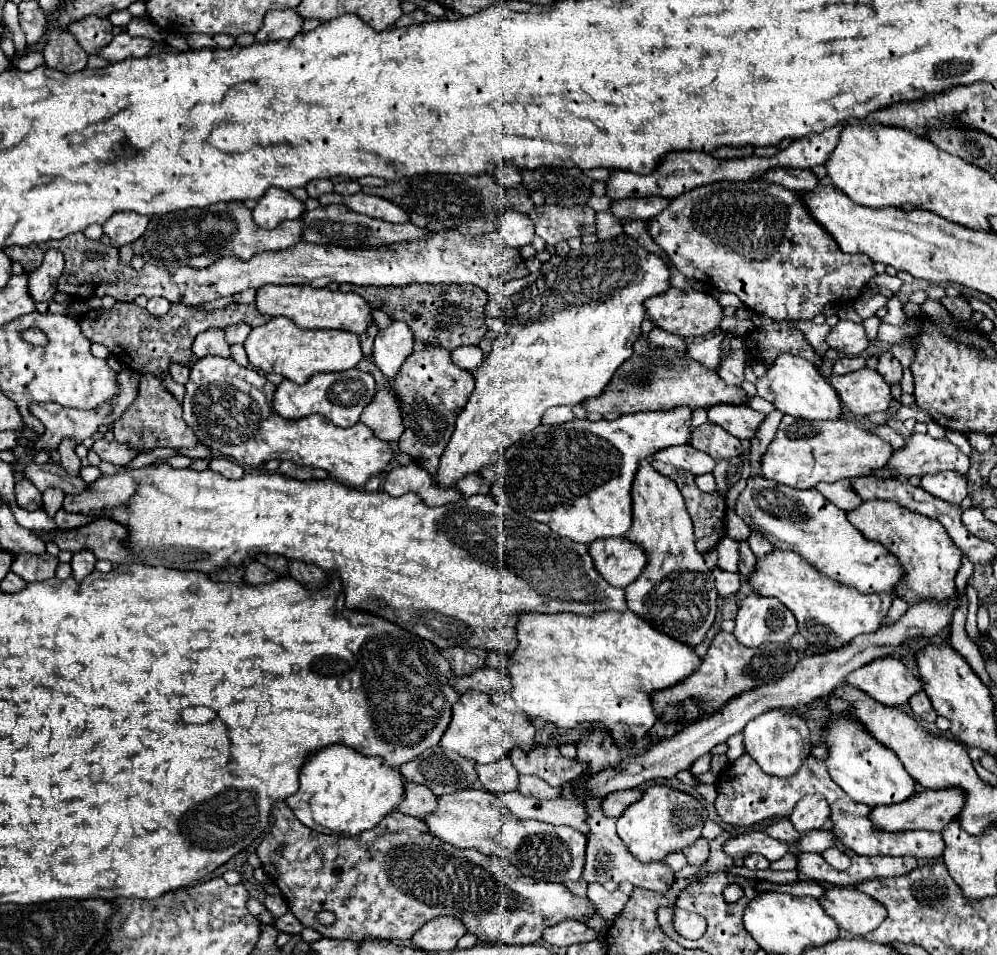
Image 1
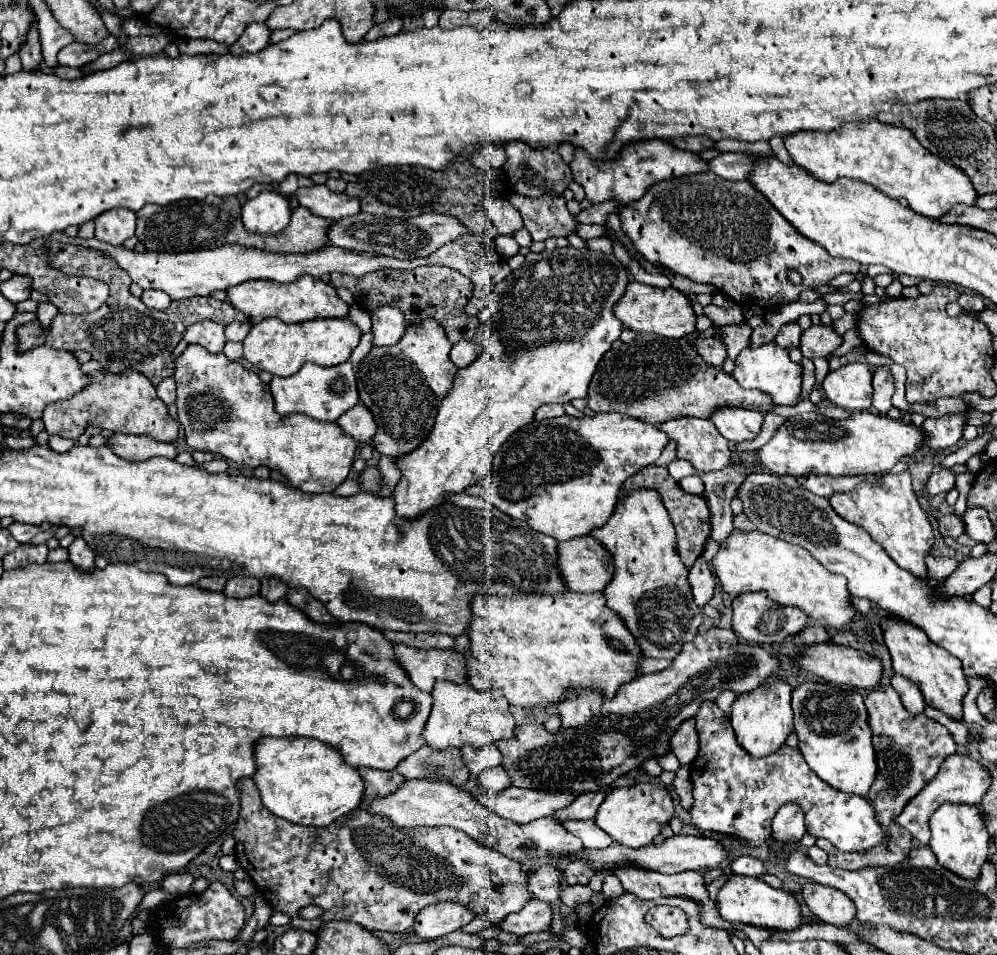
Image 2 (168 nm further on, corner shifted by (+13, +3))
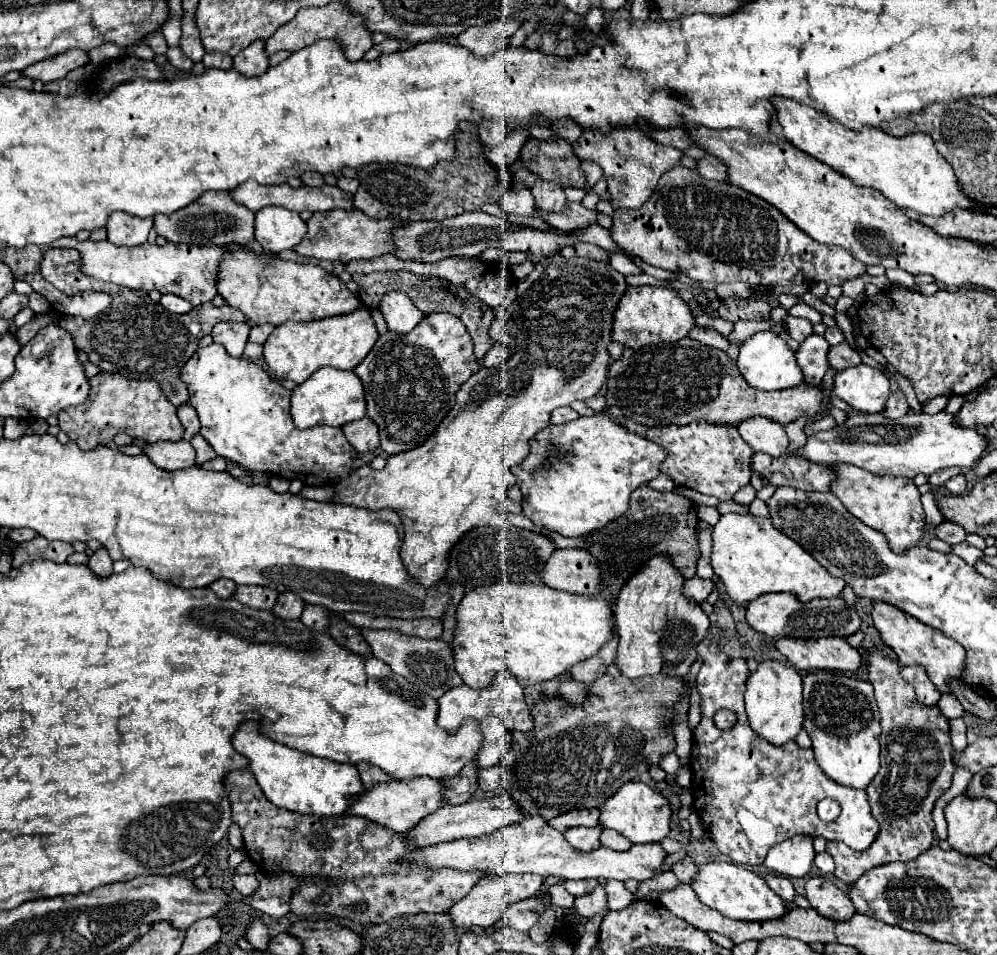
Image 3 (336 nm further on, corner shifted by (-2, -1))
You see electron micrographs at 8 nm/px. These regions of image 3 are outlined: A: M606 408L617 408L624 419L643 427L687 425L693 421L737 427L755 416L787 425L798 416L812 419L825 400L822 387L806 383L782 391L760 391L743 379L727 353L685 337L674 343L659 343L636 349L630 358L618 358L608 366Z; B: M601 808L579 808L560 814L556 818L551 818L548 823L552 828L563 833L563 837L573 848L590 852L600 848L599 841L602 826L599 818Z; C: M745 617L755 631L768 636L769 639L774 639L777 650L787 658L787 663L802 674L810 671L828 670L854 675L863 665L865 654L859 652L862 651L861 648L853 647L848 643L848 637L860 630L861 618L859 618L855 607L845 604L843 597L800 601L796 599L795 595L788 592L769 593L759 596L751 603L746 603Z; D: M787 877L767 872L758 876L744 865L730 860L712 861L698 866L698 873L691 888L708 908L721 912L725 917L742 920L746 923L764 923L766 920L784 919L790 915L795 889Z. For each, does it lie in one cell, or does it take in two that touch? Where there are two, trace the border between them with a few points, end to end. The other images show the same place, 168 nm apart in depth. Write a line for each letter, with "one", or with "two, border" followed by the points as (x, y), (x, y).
A: one
B: two, border (599, 826), (577, 825), (568, 827), (562, 832)
C: two, border (847, 639), (837, 636), (807, 638), (787, 636), (779, 638), (775, 642)
D: two, border (762, 876), (762, 879), (789, 905)

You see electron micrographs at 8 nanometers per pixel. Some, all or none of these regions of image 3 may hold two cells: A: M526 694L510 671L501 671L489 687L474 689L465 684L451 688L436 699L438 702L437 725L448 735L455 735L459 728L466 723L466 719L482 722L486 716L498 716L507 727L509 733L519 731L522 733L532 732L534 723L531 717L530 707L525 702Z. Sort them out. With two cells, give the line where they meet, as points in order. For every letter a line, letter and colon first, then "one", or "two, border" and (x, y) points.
A: one

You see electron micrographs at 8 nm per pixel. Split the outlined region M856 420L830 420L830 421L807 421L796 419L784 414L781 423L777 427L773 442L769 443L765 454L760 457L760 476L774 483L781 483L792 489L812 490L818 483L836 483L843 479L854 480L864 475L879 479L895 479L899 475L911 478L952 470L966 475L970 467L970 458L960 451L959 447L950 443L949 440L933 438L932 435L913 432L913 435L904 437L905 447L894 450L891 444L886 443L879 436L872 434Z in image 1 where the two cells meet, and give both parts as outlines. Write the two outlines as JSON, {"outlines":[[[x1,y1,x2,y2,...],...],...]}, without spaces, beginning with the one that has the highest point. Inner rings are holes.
{"outlines":[[[784,414,773,442,769,443,765,454,761,454,760,476,774,483,792,487,792,489,812,490,821,482,836,483,846,478,854,480,871,474,873,470,880,470,887,464,894,448,864,428,863,424,861,427,858,424,860,424,859,421,843,418,830,421,807,421]],[[913,432,913,435,904,437,905,447,893,450,890,459,880,470,873,470,870,476,879,479,895,479,899,475,911,478,952,470,966,475,970,467,970,458,960,451,959,447,949,440,933,438,932,435]]]}

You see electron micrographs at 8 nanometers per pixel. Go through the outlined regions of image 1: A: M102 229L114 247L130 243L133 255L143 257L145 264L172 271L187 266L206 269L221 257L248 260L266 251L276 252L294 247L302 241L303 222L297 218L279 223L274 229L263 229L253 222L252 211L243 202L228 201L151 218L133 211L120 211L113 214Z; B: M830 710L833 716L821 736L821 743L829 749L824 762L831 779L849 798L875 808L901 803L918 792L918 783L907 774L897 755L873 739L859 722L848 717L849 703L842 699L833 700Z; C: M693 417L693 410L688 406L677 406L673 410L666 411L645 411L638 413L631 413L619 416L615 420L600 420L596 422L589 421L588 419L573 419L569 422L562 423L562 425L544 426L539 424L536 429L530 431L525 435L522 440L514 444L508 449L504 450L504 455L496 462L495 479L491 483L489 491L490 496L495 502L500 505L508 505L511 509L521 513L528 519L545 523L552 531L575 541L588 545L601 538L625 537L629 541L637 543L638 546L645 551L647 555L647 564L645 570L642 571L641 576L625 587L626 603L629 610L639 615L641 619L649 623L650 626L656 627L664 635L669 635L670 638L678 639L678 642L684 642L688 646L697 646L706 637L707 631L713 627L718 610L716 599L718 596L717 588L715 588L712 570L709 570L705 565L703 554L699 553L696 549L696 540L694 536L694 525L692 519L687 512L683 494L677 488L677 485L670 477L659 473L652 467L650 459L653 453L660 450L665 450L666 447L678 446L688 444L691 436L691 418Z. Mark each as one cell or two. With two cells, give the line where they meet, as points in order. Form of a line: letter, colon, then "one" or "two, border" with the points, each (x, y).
A: two, border (150, 218), (144, 232), (130, 243)
B: one
C: two, border (649, 460), (645, 458), (637, 466), (631, 482), (628, 492), (631, 524), (624, 536)

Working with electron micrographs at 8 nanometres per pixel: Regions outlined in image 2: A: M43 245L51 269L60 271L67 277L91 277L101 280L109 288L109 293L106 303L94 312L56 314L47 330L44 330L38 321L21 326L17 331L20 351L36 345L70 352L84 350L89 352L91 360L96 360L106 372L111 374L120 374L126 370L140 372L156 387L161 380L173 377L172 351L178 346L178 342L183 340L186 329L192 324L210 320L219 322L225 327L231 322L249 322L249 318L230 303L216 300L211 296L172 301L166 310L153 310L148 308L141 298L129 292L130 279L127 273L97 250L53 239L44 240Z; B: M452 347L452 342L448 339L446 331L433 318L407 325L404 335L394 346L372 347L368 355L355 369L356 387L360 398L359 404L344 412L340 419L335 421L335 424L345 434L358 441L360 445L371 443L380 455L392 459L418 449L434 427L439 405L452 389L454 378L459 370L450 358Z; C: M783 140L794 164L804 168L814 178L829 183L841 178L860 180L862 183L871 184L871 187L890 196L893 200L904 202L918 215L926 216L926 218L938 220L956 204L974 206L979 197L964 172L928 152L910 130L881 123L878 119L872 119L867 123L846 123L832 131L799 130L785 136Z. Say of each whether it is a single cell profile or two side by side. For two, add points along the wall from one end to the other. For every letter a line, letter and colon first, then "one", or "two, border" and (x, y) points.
A: one
B: two, border (359, 403), (367, 409), (375, 422), (376, 427), (371, 437), (371, 442)
C: one

